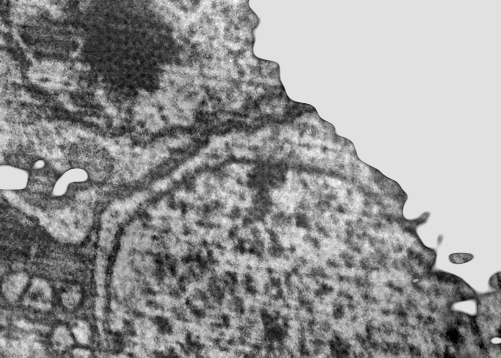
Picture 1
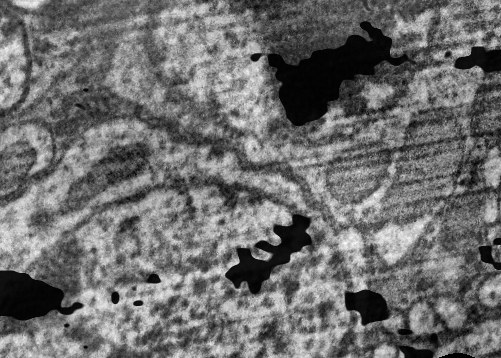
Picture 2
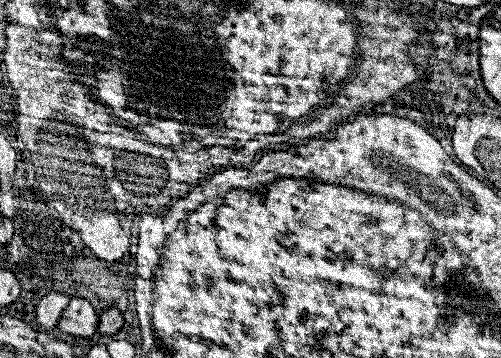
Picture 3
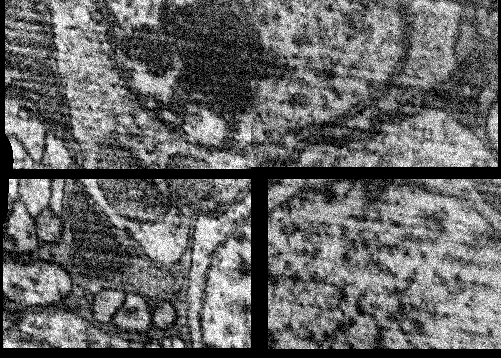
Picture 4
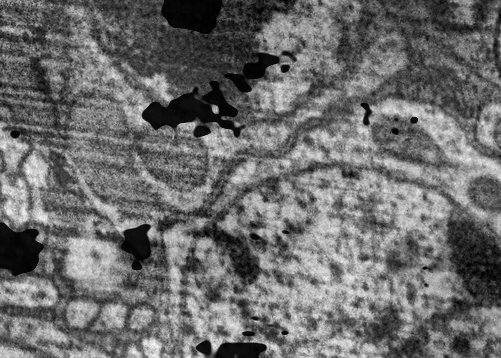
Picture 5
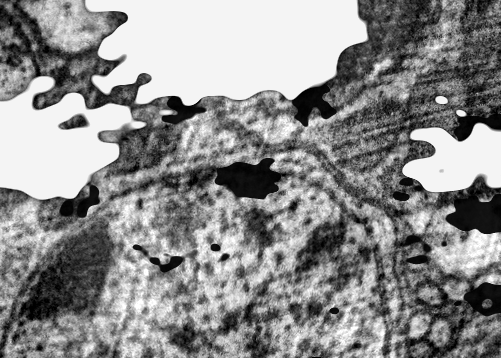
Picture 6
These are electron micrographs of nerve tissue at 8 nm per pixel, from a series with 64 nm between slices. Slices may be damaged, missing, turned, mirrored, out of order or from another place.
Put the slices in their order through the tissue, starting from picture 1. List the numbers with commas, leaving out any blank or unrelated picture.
1, 4, 3, 2, 5, 6

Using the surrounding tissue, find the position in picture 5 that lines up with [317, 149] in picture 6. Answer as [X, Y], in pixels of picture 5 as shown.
[231, 159]

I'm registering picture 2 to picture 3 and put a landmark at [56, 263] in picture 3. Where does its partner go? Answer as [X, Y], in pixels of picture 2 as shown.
[443, 263]

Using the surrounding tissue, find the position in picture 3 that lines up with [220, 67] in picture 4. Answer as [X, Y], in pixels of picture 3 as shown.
[172, 75]

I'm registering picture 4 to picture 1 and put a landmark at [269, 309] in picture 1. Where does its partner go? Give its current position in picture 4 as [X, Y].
[380, 327]

